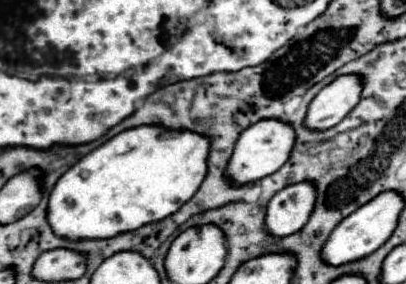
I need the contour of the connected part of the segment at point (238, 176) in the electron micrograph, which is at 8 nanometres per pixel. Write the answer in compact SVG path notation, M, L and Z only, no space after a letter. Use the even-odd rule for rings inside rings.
M261 119L241 133L227 165L227 177L231 177L231 181L237 185L263 179L275 173L283 163L287 163L291 147L295 147L295 129L291 127L291 123L283 123L281 119Z

